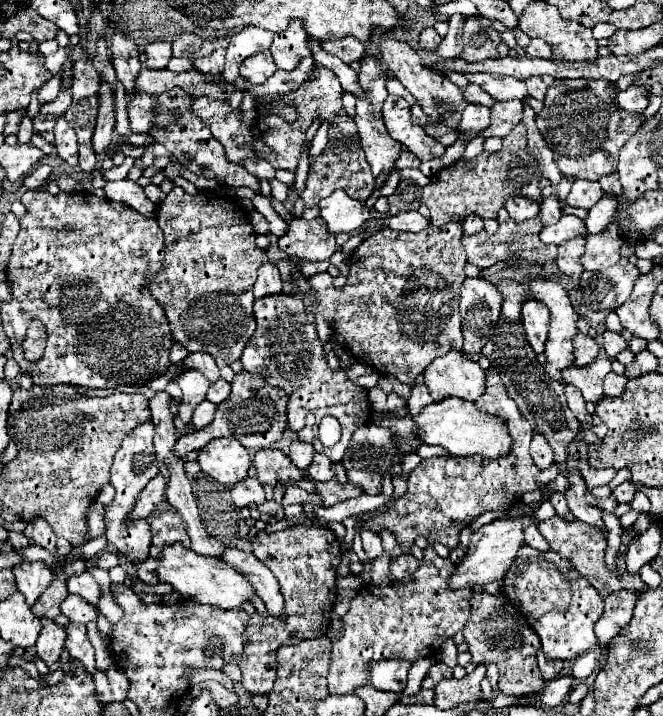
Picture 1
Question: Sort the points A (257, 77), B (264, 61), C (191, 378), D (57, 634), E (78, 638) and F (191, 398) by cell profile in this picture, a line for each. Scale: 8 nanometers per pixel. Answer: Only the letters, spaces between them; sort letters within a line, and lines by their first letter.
A B
C F
D
E

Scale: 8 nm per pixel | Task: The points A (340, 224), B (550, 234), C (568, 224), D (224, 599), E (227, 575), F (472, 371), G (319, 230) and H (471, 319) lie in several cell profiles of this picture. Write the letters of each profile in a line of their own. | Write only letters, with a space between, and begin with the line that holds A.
A
B C
D E
F
G
H

